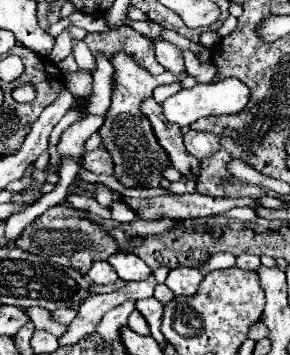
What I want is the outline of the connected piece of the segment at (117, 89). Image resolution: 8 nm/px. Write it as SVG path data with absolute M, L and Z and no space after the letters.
M119 51L117 55L113 55L111 57L111 65L113 65L113 101L111 101L111 109L109 109L109 113L105 115L105 125L99 129L99 135L103 137L103 147L105 149L109 149L109 153L111 153L111 157L113 157L113 167L115 167L115 177L125 185L125 187L159 187L159 179L163 177L161 173L163 173L163 169L165 167L169 167L169 159L163 155L163 149L161 149L161 145L157 145L157 139L153 137L153 129L151 129L151 125L149 125L149 121L145 121L145 117L141 117L141 111L139 111L139 105L141 105L141 97L151 97L153 95L153 89L157 87L157 85L161 85L161 83L175 83L177 79L181 79L181 77L177 77L177 75L173 75L171 71L165 71L165 73L161 73L161 75L157 75L157 77L153 77L151 73L147 73L141 65L137 65L127 53L123 53L123 51Z

